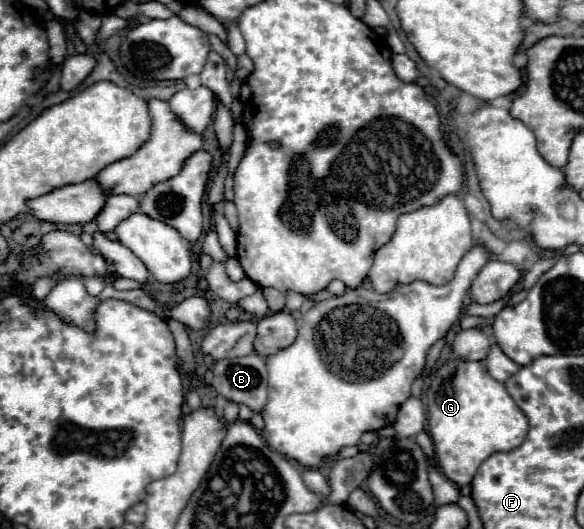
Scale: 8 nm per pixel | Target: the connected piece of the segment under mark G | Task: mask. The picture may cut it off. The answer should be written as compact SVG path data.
M441 360L429 380L427 408L437 464L457 486L471 484L475 470L491 454L517 448L529 428L525 414L507 394L503 382L493 380L481 362Z

